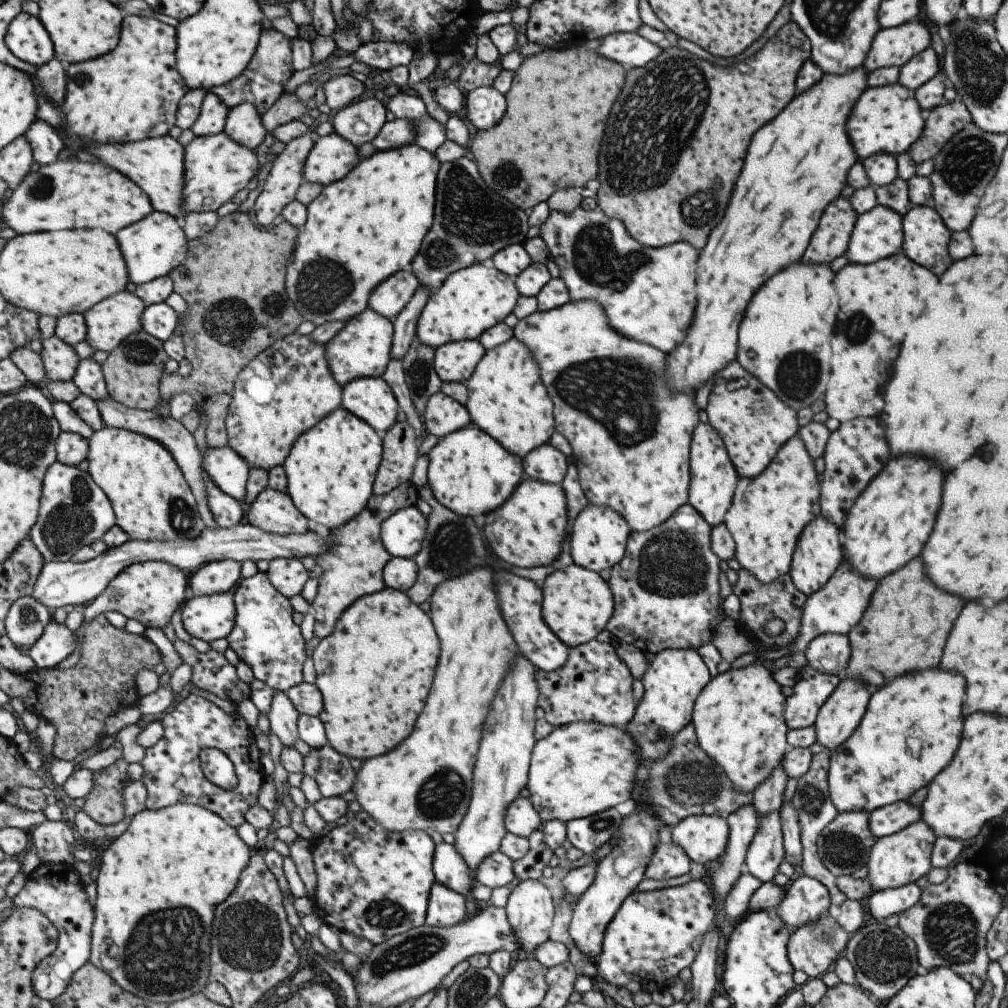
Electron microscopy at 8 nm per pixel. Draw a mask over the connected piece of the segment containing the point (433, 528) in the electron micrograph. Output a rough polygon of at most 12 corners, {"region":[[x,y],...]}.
{"region":[[426,485],[431,507],[426,535],[413,557],[416,579],[405,592],[416,605],[447,576],[485,560],[471,517],[441,506]]}

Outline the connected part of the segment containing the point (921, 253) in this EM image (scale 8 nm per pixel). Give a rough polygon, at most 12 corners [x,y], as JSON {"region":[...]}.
{"region":[[930,204],[902,216],[900,252],[937,276],[950,230]]}

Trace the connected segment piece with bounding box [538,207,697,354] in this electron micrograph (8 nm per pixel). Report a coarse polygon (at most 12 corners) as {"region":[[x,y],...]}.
{"region":[[599,207],[550,210],[538,236],[569,301],[673,352],[697,250],[644,247]]}

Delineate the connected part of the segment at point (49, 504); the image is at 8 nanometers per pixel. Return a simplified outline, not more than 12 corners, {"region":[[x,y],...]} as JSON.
{"region":[[55,462],[31,540],[71,561],[117,525],[89,471]]}

